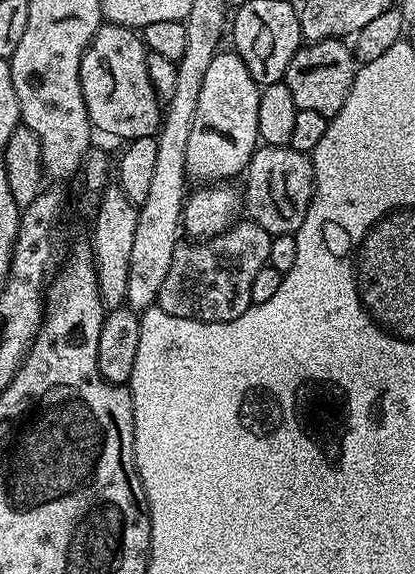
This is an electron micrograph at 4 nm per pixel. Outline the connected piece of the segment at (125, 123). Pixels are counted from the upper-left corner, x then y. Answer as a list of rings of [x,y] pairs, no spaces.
[[[102,24],[97,29],[81,58],[83,100],[87,104],[87,116],[94,131],[114,134],[120,140],[151,138],[160,131],[163,106],[151,84],[151,76],[147,76],[146,53],[142,35],[136,29],[112,24]]]

